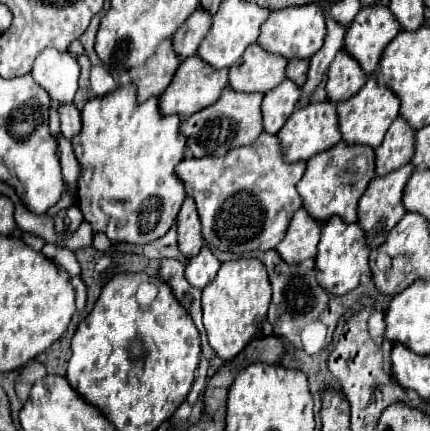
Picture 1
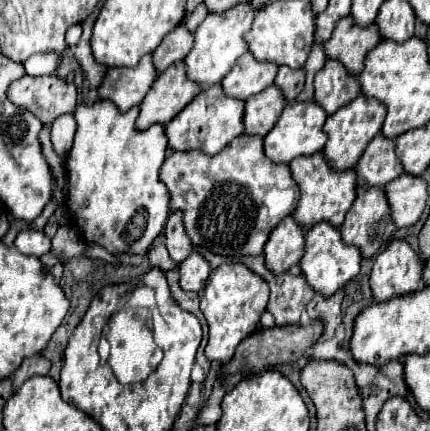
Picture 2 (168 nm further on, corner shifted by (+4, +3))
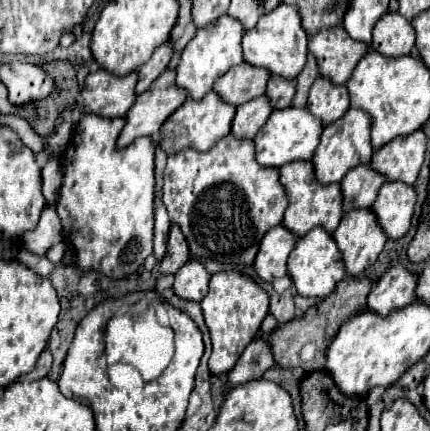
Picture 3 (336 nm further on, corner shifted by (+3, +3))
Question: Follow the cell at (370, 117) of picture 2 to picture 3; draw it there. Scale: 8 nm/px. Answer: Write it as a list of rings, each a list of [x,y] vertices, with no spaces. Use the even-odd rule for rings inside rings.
[[[349,109],[341,119],[327,125],[321,135],[321,143],[313,155],[315,175],[321,183],[339,183],[345,173],[361,163],[371,161],[373,147],[371,147],[371,119],[361,109]]]

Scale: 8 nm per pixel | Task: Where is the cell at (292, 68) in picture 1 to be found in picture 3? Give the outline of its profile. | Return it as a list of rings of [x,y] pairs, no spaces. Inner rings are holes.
[[[273,75],[267,83],[265,95],[271,99],[273,109],[291,107],[291,101],[295,95],[295,81],[293,79],[277,79],[277,75]]]

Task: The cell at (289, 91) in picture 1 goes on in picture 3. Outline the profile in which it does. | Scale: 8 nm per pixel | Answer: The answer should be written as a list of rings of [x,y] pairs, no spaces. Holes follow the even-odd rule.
[[[263,95],[257,99],[251,99],[249,103],[243,103],[237,107],[231,133],[239,139],[253,139],[257,131],[265,125],[265,119],[269,119],[273,107],[269,107],[269,99]]]

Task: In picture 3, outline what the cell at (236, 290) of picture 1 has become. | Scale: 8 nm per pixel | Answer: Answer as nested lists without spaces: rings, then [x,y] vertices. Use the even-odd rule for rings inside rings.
[[[221,271],[211,275],[209,291],[201,299],[201,309],[213,343],[213,353],[209,357],[209,371],[213,375],[229,373],[231,367],[241,357],[241,353],[245,351],[245,347],[255,339],[261,321],[269,313],[269,295],[247,275],[239,271]]]

